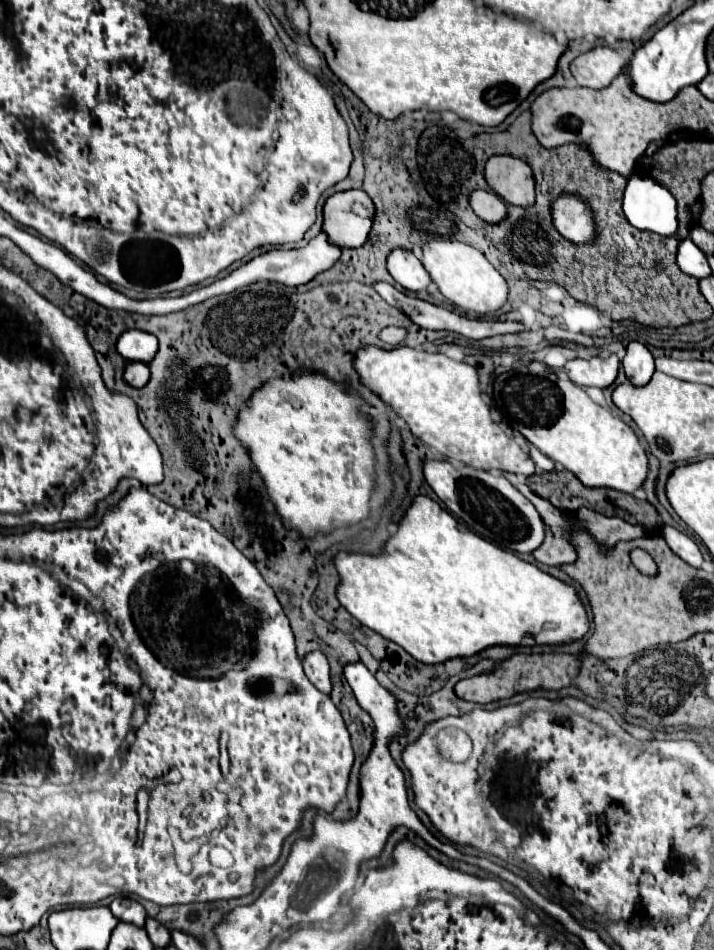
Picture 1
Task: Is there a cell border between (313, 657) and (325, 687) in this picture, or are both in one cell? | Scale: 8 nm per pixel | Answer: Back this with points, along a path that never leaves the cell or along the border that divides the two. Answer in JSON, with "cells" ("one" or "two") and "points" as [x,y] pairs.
{"cells":"one","points":[[325,683]]}

